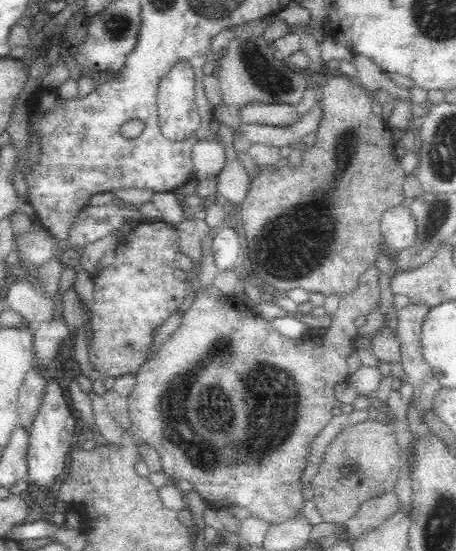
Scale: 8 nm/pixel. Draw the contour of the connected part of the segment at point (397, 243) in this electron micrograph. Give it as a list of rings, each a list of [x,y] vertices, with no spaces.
[[[395,204],[385,208],[379,218],[379,227],[383,241],[392,252],[412,246],[415,235],[415,220],[404,204]]]

